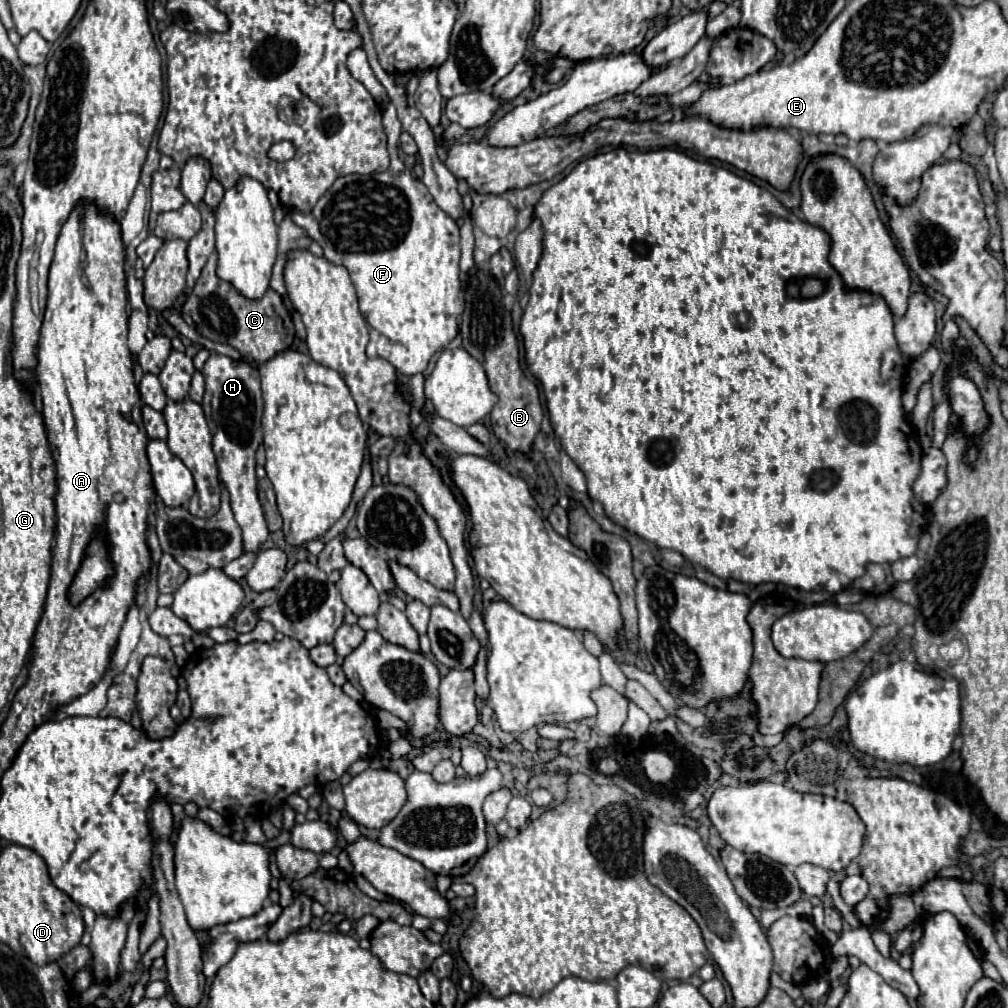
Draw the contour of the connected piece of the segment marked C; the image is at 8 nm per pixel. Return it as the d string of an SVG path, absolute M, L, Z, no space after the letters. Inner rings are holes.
M213 253L203 267L203 275L197 279L193 293L187 297L183 305L183 319L203 333L203 337L225 343L237 349L245 359L251 361L267 361L267 357L273 357L275 353L289 349L293 345L295 327L291 321L289 311L283 305L283 299L277 291L267 289L261 299L247 299L243 297L231 283L223 281L215 273L217 269L217 253ZM283 333L285 333L285 345L283 345Z

